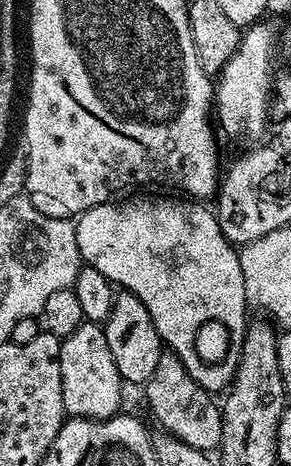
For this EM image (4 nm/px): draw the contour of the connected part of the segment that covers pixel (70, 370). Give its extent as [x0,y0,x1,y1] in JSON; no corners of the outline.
[60,321,125,419]

